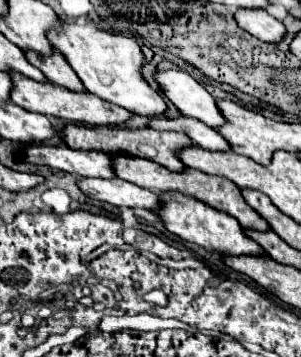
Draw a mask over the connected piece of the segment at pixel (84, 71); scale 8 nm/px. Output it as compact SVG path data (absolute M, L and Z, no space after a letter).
M60 24L58 30L50 30L48 38L52 46L64 54L64 58L70 62L82 84L90 94L96 94L98 98L112 102L116 106L122 106L130 110L132 114L156 118L166 112L166 102L160 92L156 92L146 78L142 76L142 66L146 64L146 56L142 48L136 44L136 40L110 34L96 24Z

